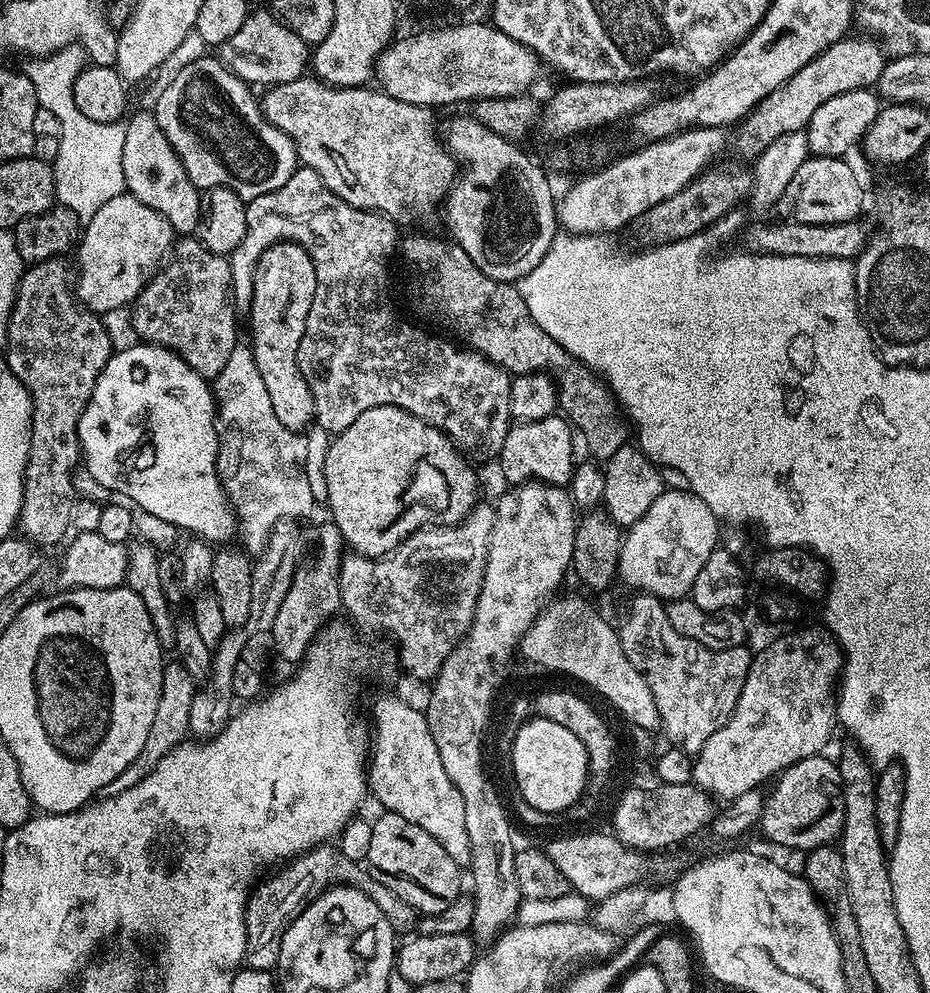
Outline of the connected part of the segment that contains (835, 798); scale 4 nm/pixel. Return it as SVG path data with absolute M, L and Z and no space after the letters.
M821 754L818 756L811 756L810 758L802 758L796 764L791 764L788 768L784 769L779 776L775 777L772 789L767 789L764 798L764 809L760 815L760 823L758 825L759 831L764 831L764 836L772 844L777 844L780 848L804 848L803 850L811 850L822 846L823 844L832 844L839 841L840 834L844 830L844 798L842 795L842 788L840 785L840 769L835 763L832 764L827 760L827 755Z

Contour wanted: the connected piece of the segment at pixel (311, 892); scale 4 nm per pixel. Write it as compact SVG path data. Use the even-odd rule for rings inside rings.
M335 843L319 844L317 848L311 848L308 852L297 856L295 860L287 861L283 867L273 872L276 873L269 880L261 879L251 889L248 909L244 912L246 942L248 943L248 947L244 950L244 960L249 968L275 969L282 934L286 934L294 918L304 913L309 902L317 900L327 888L335 888L337 884L357 888L370 898L374 898L382 914L386 914L393 932L412 934L417 931L418 914L414 906L402 902L402 898L398 898L386 886L382 886L382 882L378 882L361 861L346 858L346 854L342 854Z

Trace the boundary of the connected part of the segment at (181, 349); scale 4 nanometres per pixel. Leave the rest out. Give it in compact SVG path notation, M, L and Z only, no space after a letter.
M184 238L175 245L174 255L149 280L148 285L141 290L131 305L132 324L141 341L146 344L156 344L159 348L169 348L178 354L190 367L204 377L215 381L222 368L230 359L230 350L238 343L236 336L236 319L238 313L232 305L232 282L230 266L225 257L206 250L206 246L196 238Z

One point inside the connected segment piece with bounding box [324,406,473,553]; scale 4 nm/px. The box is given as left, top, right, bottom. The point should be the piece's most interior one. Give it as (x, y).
(367, 465)

